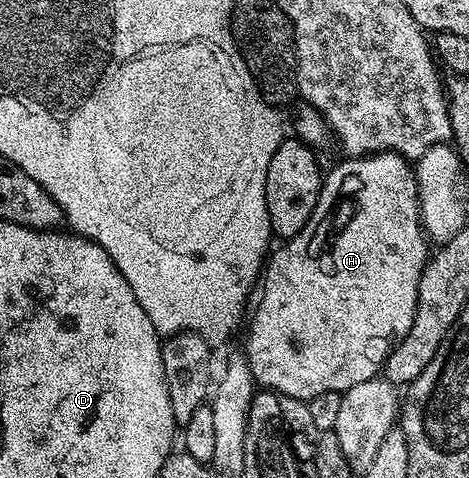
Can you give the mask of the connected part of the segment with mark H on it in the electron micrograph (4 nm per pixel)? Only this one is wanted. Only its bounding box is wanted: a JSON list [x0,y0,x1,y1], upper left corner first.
[246,154,430,400]

